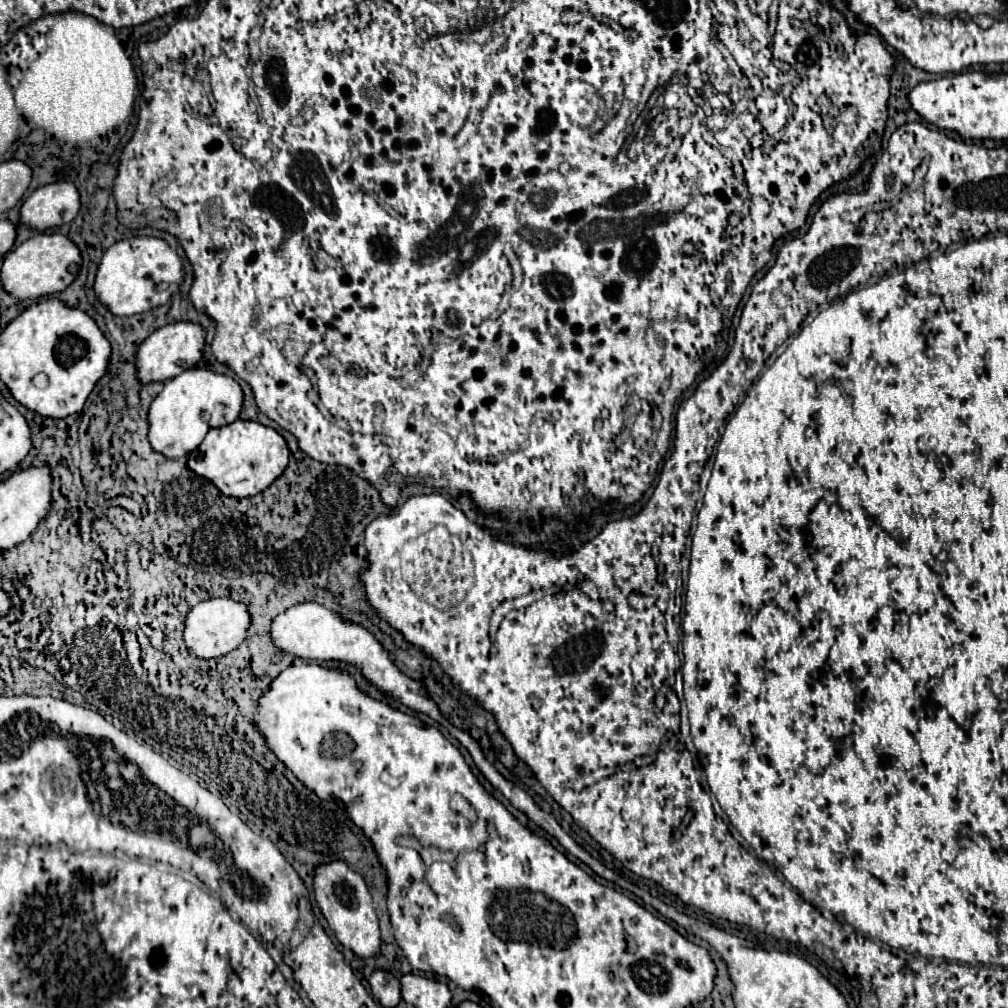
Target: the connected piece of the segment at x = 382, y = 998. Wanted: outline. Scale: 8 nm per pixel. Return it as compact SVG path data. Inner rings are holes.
M373 971L369 977L369 987L383 1007L395 1007L401 1001L399 979L395 979L389 971Z

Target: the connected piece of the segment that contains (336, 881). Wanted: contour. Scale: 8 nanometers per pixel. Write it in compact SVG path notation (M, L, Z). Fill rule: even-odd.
M329 861L315 867L313 875L313 889L317 905L327 919L331 931L339 939L339 943L347 949L351 949L359 957L371 957L379 951L381 937L379 937L379 925L377 915L373 909L371 895L367 891L365 879L353 871L345 861Z

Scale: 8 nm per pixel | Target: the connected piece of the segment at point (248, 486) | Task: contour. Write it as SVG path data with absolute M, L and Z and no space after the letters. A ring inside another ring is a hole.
M233 421L219 429L209 429L205 441L191 451L189 469L209 479L225 497L253 497L263 493L287 467L289 449L285 439L271 427L255 421Z

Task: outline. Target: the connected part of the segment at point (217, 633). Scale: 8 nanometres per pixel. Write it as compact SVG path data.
M209 599L209 601L195 605L187 613L183 641L191 655L199 659L215 659L239 647L241 641L245 639L247 627L249 627L249 611L243 603L237 603L231 599Z

